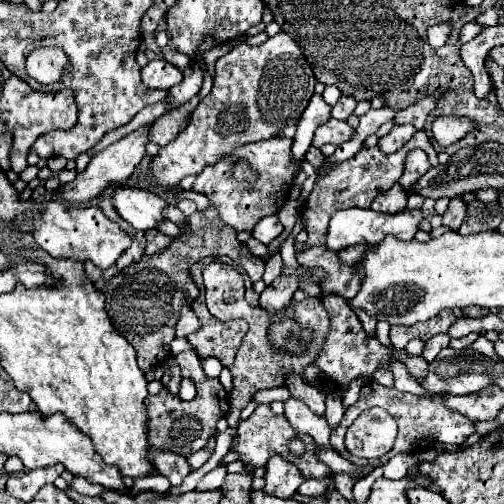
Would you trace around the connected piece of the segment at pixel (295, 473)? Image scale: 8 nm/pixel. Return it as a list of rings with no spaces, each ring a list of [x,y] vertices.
[[[273,456],[267,462],[267,472],[263,478],[265,478],[263,492],[277,498],[291,498],[297,492],[297,486],[305,480],[303,474],[297,470],[297,466],[283,460],[281,456]]]

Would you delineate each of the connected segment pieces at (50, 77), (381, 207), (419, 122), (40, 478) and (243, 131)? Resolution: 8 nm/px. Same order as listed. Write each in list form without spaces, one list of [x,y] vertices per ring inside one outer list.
[[[37,48],[27,58],[27,72],[41,84],[53,84],[69,68],[65,52],[59,48]]]
[[[395,184],[391,190],[383,192],[381,196],[377,196],[371,204],[371,210],[377,212],[385,212],[385,214],[397,214],[401,210],[405,210],[407,204],[407,194],[403,192],[403,188],[399,184]]]
[[[427,94],[427,96],[419,98],[415,104],[411,104],[409,108],[397,112],[395,118],[393,118],[393,122],[395,122],[395,124],[411,124],[411,126],[415,126],[417,130],[423,130],[425,118],[427,118],[427,114],[437,106],[437,100],[439,100],[439,96]]]
[[[61,464],[55,466],[45,466],[45,468],[37,468],[37,470],[29,470],[25,472],[21,478],[11,478],[7,480],[7,492],[23,502],[33,500],[33,496],[45,486],[51,484],[57,476],[61,476],[63,468]]]
[[[279,32],[261,46],[237,44],[217,60],[213,90],[195,108],[189,126],[153,158],[155,178],[175,184],[229,156],[233,148],[277,136],[281,128],[299,122],[305,104],[315,94],[315,84],[309,62],[289,34]]]

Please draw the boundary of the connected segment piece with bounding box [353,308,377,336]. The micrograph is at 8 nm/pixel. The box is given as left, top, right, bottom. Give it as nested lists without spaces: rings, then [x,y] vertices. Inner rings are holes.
[[[353,308],[353,310],[355,310],[355,314],[357,314],[357,318],[361,320],[365,332],[369,332],[371,336],[375,336],[375,324],[377,324],[377,320],[373,320],[367,312],[361,312],[361,308]]]

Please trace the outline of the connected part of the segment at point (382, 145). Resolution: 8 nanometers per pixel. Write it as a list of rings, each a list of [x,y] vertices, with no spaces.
[[[393,126],[393,130],[391,130],[387,136],[379,138],[377,148],[379,148],[381,152],[385,152],[385,154],[393,154],[393,152],[397,152],[401,146],[405,146],[405,142],[407,142],[415,132],[417,132],[417,130],[411,128],[411,126]]]

